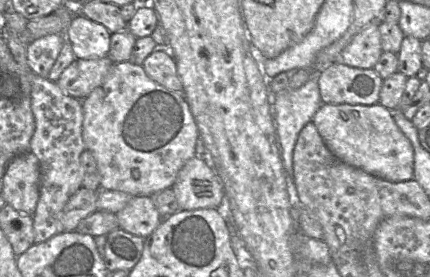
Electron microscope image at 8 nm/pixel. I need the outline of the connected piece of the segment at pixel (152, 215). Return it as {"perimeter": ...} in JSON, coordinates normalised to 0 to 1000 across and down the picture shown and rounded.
{"perimeter":[[[351,708],[307,711],[267,776],[279,827],[330,859],[344,856],[379,791]]]}

